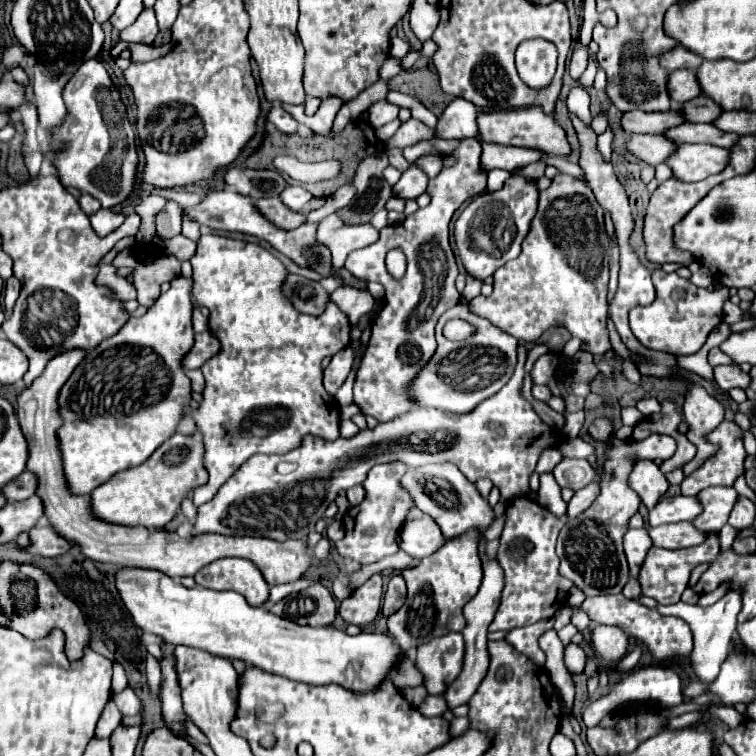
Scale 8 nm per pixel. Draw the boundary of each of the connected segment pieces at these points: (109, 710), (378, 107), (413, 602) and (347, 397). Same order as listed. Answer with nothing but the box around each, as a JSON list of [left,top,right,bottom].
[[96,701,122,737],[368,101,400,127],[388,527,482,651],[334,369,356,406]]

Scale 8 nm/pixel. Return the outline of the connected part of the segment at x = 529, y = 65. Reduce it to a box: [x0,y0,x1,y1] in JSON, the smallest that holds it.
[515,39,556,91]

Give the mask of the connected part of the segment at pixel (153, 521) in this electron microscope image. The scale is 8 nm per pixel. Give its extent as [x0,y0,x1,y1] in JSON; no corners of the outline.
[90,433,208,529]

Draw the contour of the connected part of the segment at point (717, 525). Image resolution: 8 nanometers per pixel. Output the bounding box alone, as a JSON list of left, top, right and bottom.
[692,487,736,531]

